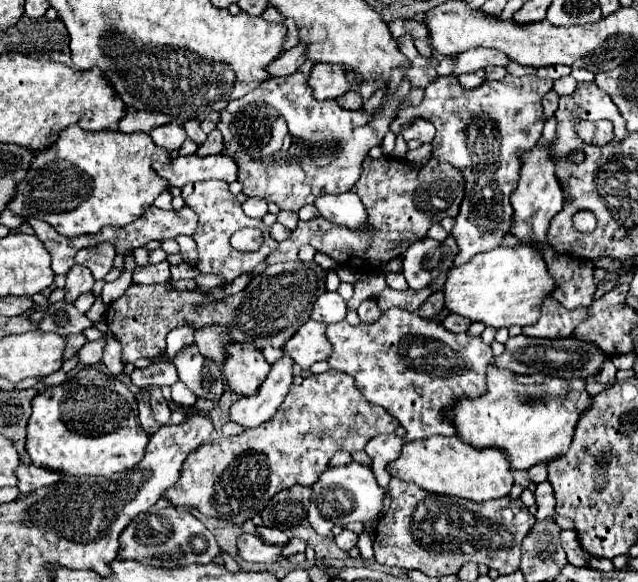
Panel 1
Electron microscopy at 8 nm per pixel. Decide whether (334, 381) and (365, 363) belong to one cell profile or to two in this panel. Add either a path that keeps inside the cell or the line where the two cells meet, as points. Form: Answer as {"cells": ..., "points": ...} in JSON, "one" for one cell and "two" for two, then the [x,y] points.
{"cells":"two","points":[[331,369],[351,375],[355,381],[355,386],[363,394],[365,400],[369,404],[380,406],[387,410],[392,417],[399,419],[400,425]]}

